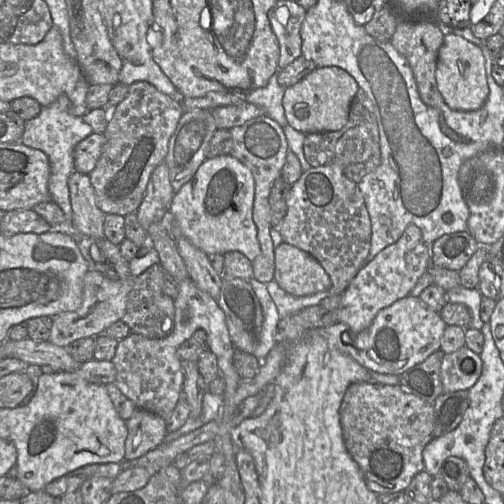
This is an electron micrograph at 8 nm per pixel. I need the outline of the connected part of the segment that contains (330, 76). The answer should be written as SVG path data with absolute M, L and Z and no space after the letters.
M337 66L317 67L294 85L285 88L282 105L287 122L304 134L340 130L348 121L350 105L358 90L356 80L344 69Z

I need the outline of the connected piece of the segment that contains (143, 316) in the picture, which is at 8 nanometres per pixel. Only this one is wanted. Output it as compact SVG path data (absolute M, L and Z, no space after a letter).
M155 264L135 277L131 289L126 311L121 320L130 328L131 333L140 334L147 338L164 338L174 328L175 308L174 300L163 292L165 270L161 264Z

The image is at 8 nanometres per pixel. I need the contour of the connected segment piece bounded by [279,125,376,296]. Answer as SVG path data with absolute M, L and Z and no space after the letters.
M355 126L346 131L336 143L334 157L326 165L310 167L291 185L287 194L287 212L282 220L279 233L283 242L298 247L313 256L330 276L333 288L329 296L342 295L367 261L371 247L371 221L364 197L354 181L345 174L344 169L354 163L363 163L376 151L376 144L366 126Z

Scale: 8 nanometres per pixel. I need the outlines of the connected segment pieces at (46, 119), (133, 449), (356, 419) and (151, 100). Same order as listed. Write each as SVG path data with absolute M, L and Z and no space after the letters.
M66 95L60 96L52 104L42 107L38 116L25 122L25 130L20 140L27 147L44 152L50 164L48 190L51 200L63 211L67 224L72 223L72 206L70 201L68 179L75 171L73 153L75 146L93 133L83 116L74 116L70 113L71 102Z
M138 409L126 421L127 438L124 460L133 460L159 447L167 434L166 420L161 416Z
M364 381L347 387L339 412L344 445L358 465L367 487L375 494L404 492L412 478L424 470L422 452L433 439L434 403L418 397L401 385Z
M148 82L129 86L127 96L110 110L110 121L102 154L89 174L96 204L105 214L123 217L138 210L155 168L165 161L169 141L184 109L179 101L157 90Z

